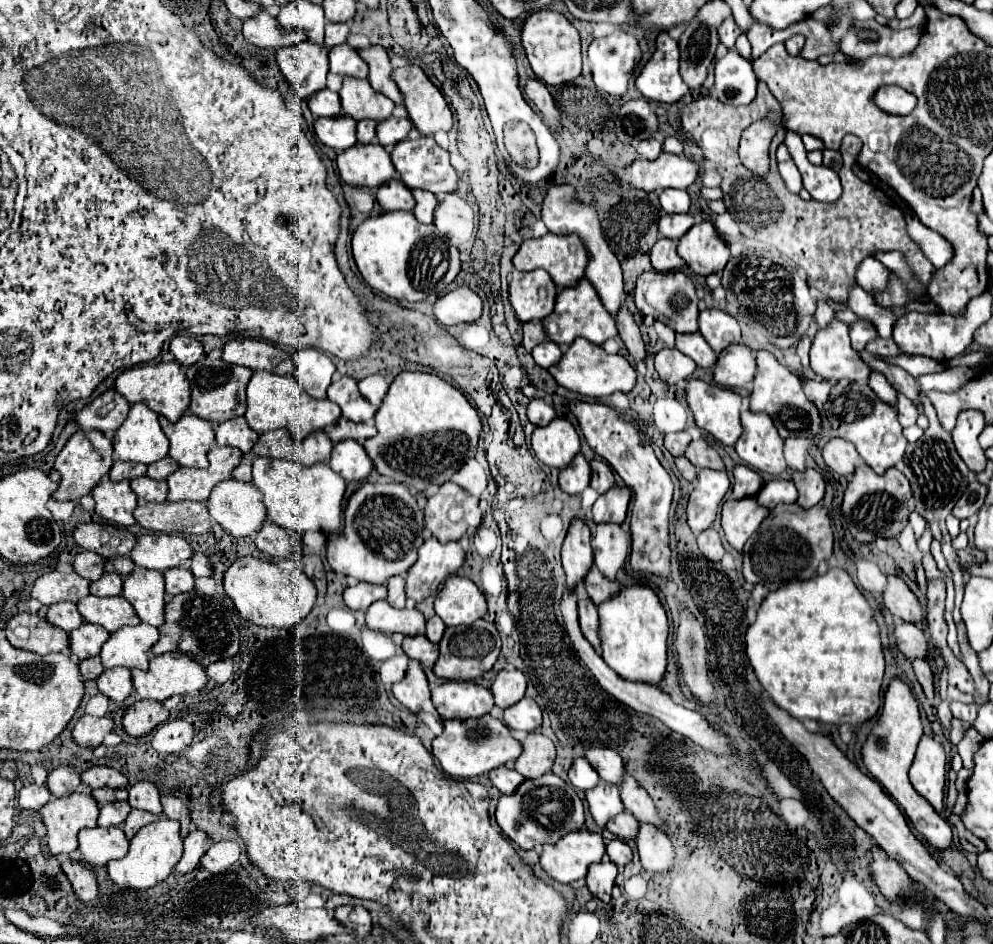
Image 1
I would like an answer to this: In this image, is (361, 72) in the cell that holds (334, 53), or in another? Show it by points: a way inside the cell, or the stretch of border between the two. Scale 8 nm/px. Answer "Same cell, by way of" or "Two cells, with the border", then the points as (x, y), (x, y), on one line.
Same cell, by way of (338, 63)

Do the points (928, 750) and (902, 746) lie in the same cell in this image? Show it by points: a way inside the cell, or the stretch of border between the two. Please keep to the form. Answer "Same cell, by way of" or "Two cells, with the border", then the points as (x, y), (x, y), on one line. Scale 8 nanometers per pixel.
Two cells, with the border (924, 735), (919, 740), (913, 765), (909, 770), (909, 778), (913, 788), (931, 806), (934, 806), (938, 813), (943, 814)

